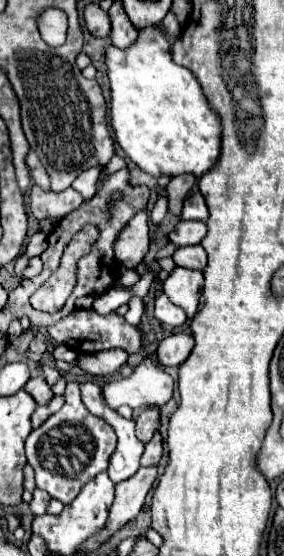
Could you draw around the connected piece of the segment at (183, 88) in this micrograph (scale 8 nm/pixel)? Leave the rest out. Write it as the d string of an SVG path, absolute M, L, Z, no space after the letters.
M150 26L150 28L142 28L138 32L138 40L130 46L130 48L114 48L114 46L108 46L106 48L106 68L108 68L108 80L110 80L110 128L114 132L114 138L116 142L122 146L122 150L126 152L126 156L136 162L144 172L152 174L154 178L166 174L166 176L178 176L178 174L194 174L196 178L200 178L206 170L210 170L214 166L214 162L218 160L218 154L220 154L220 118L208 108L208 102L202 94L202 88L196 80L196 76L188 70L188 68L182 68L178 66L174 60L172 60L172 52L170 52L170 42L166 38L166 34L160 30L160 26Z

